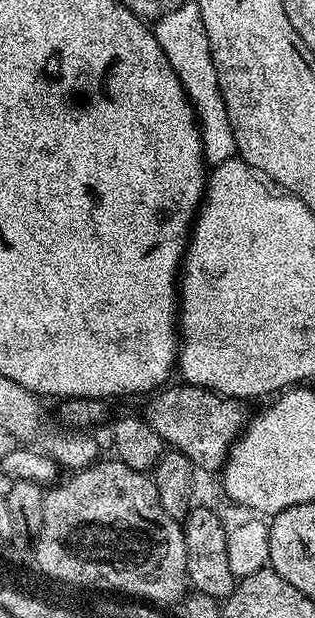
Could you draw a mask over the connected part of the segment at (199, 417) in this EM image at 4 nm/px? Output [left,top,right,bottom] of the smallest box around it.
[145,384,247,472]

